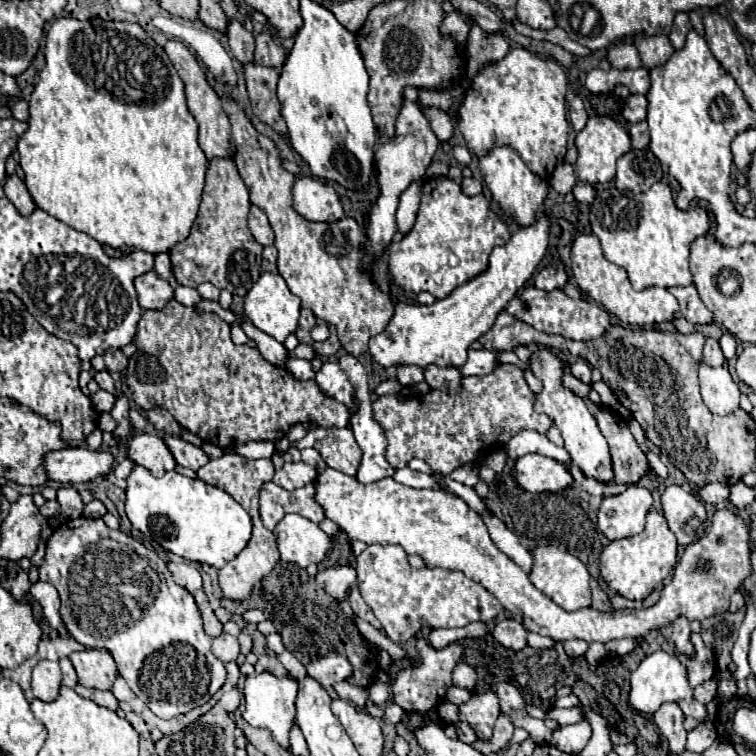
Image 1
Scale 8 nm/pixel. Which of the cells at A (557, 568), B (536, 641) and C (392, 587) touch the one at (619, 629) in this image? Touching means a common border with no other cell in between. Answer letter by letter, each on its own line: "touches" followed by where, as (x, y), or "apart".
A: touches (551, 599)
B: touches (542, 635)
C: touches (472, 579)

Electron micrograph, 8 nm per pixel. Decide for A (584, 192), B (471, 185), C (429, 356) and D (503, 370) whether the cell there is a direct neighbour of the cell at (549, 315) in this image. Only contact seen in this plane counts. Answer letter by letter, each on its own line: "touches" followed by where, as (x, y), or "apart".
A: apart
B: apart
C: touches (513, 297)
D: apart

